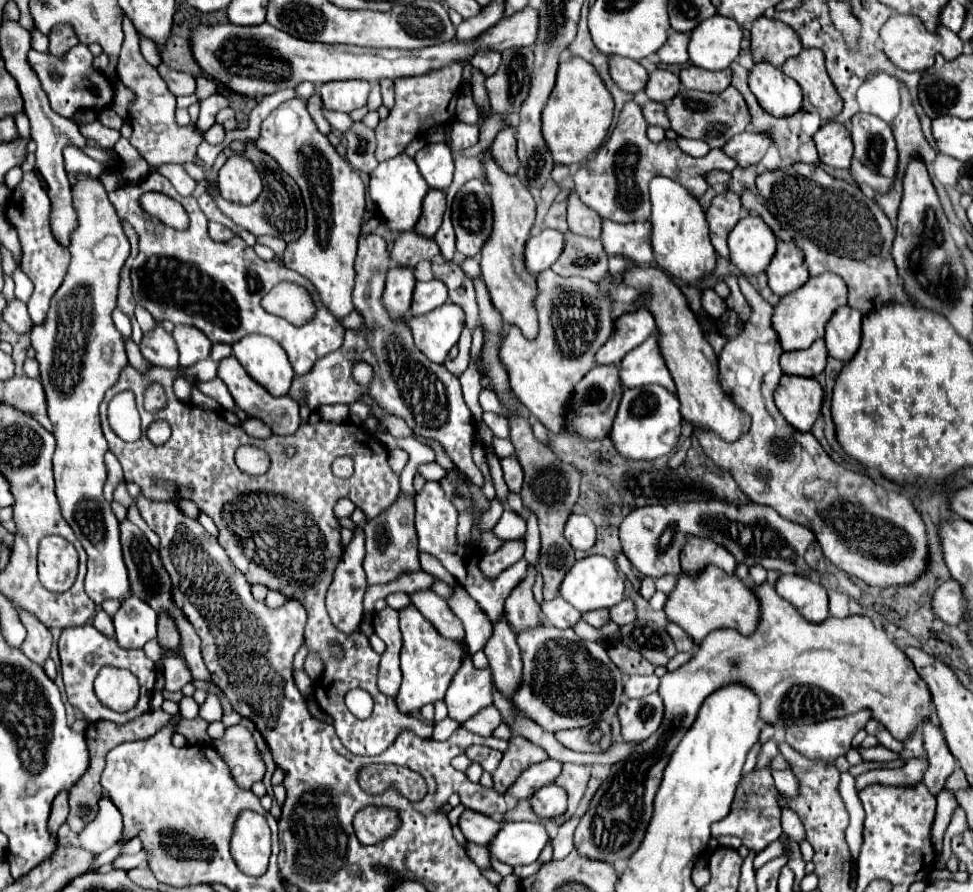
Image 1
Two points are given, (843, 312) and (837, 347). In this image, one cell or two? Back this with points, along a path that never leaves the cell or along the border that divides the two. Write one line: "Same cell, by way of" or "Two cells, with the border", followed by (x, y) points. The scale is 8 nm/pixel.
Same cell, by way of (841, 345)

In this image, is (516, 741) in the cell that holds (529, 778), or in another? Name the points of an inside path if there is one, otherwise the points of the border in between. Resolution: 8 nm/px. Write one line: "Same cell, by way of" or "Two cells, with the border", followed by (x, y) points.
Two cells, with the border (506, 794), (508, 787), (516, 781), (524, 769), (536, 763), (547, 761), (549, 758)

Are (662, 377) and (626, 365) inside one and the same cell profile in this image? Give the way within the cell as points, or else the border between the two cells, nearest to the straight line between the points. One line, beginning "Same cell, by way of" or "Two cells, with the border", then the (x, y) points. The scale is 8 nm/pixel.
Same cell, by way of (642, 375)

